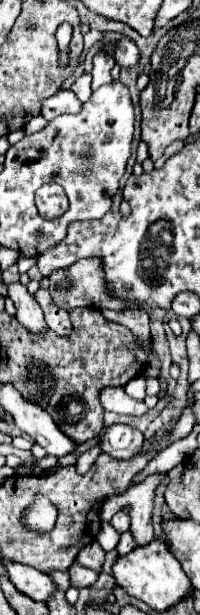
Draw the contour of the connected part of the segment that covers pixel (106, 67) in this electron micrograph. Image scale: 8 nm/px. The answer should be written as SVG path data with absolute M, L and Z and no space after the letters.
M97 53L93 57L93 89L99 89L101 85L107 85L107 83L113 83L113 77L111 77L111 69L115 65L115 59L109 57L109 53Z

